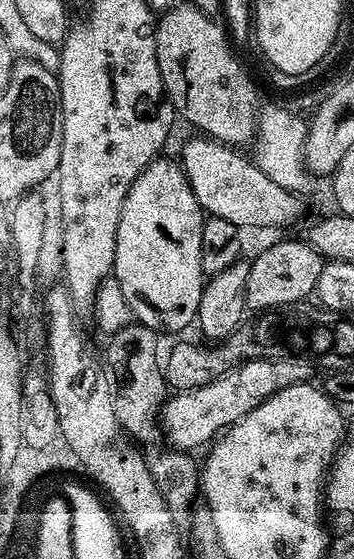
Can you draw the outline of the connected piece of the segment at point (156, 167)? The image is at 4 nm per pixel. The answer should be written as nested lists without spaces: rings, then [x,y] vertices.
[[[160,156],[148,164],[141,176],[131,185],[121,208],[121,220],[117,224],[117,252],[113,276],[129,300],[134,321],[148,326],[156,332],[175,330],[181,332],[196,321],[198,305],[201,302],[205,275],[201,268],[201,228],[205,211],[199,206],[193,188],[183,174],[178,161],[170,162],[167,156]]]

